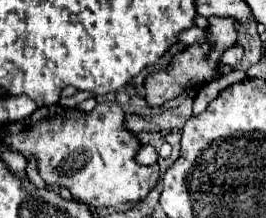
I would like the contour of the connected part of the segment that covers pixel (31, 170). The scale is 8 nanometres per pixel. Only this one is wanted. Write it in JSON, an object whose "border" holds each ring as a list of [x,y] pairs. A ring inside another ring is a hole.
{"border":[[[30,159],[27,161],[26,172],[28,178],[38,187],[38,189],[52,189],[48,187],[44,180],[40,177],[38,171],[37,161],[35,159]]]}

